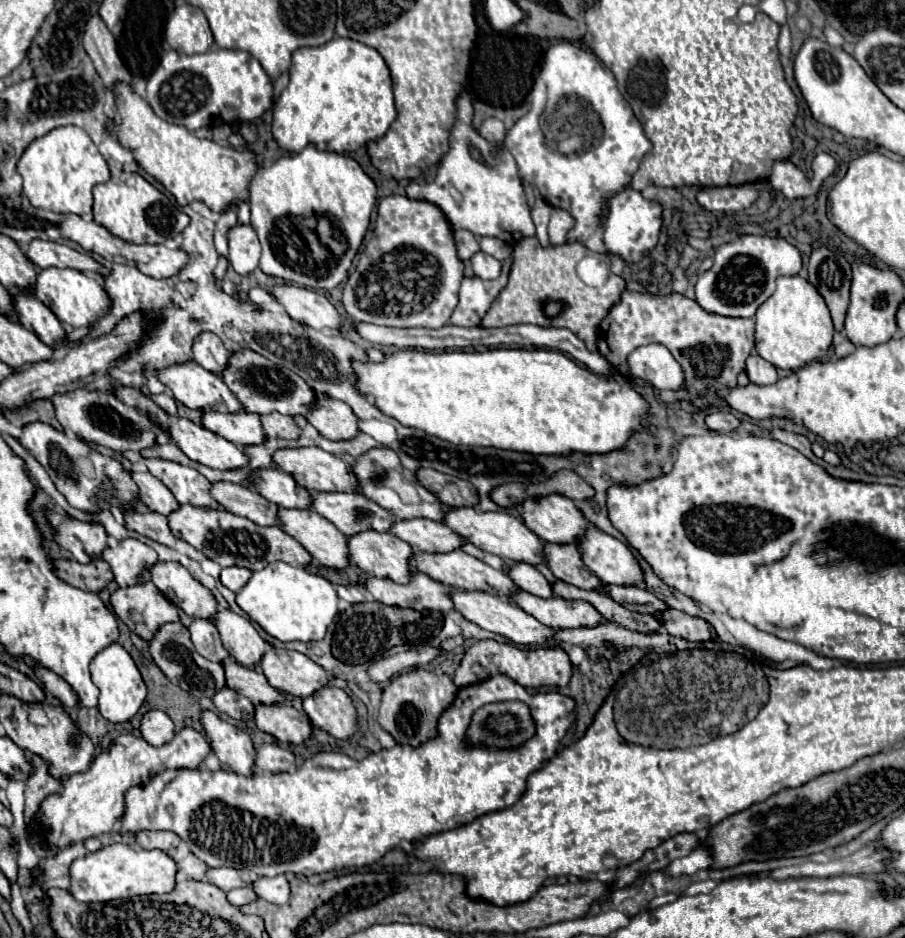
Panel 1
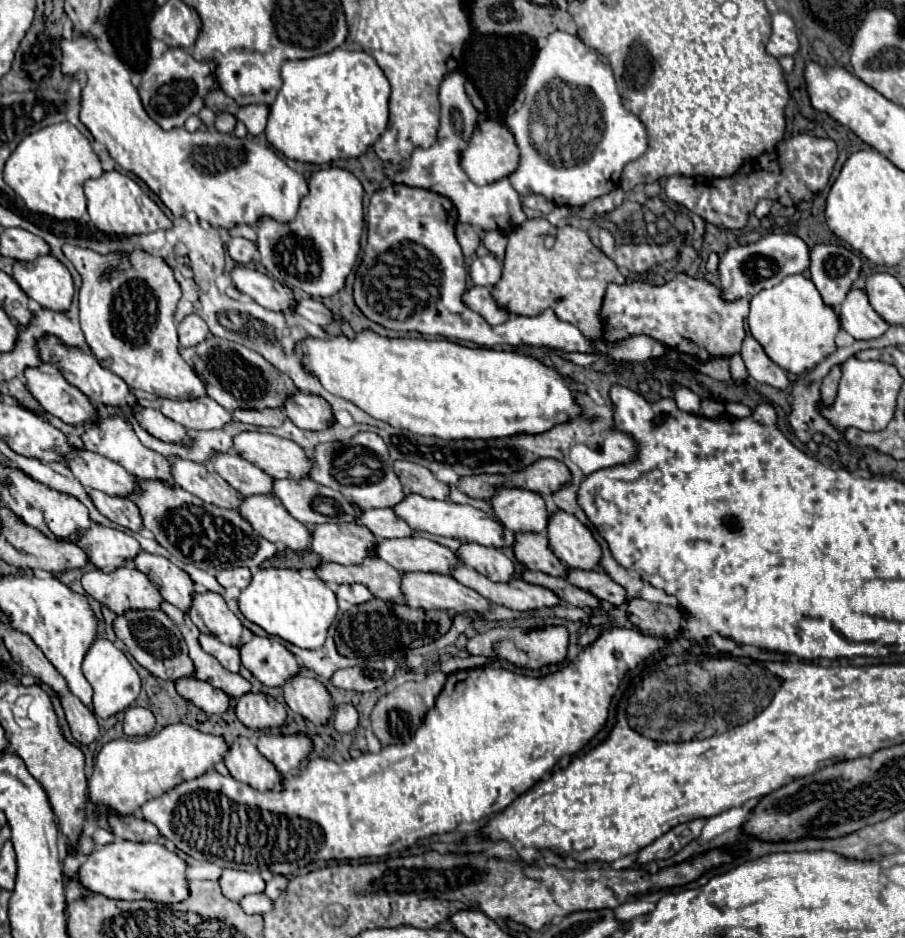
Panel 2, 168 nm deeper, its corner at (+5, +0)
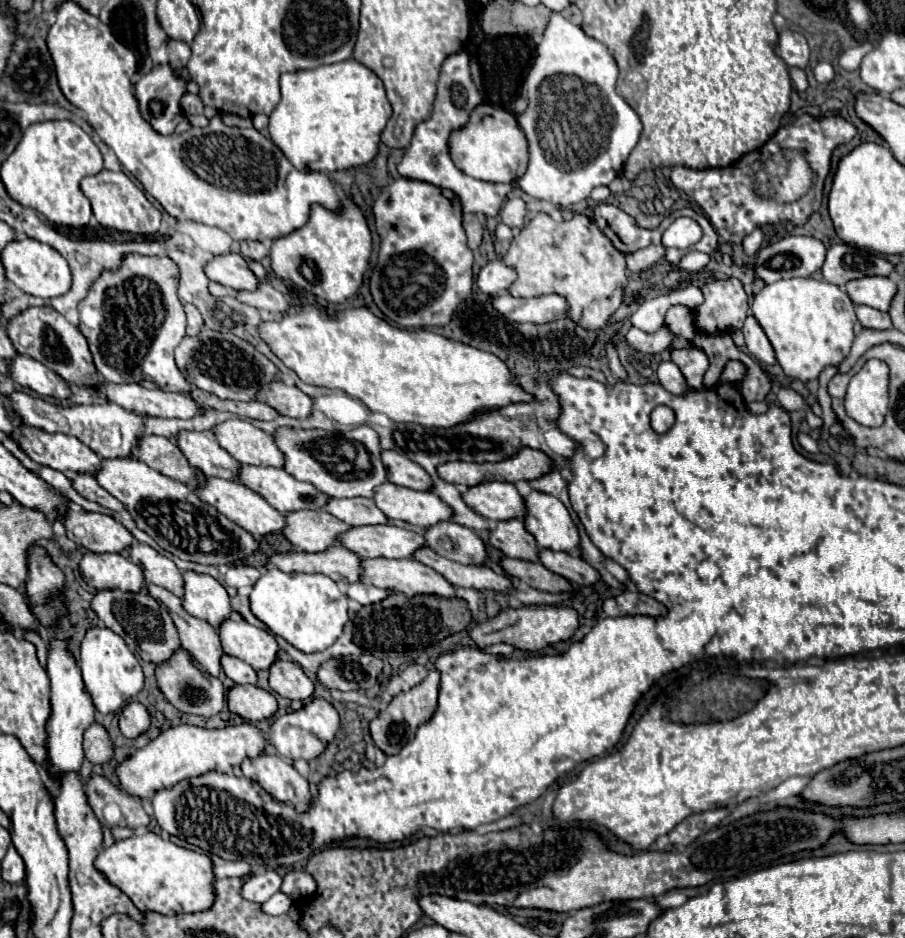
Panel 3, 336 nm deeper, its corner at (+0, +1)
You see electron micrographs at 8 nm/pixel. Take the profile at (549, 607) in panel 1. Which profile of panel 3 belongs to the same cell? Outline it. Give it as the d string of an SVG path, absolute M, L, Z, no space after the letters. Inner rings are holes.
M418 548L412 554L414 560L420 564L436 570L440 576L444 576L450 584L464 586L464 588L474 588L474 590L496 590L496 592L506 592L510 588L510 580L504 574L496 574L488 566L476 566L476 564L460 564L448 558L438 556L430 548Z

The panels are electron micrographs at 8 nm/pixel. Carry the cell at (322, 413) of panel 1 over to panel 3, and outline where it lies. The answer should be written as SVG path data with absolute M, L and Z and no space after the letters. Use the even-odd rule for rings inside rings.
M284 382L264 384L264 388L256 392L256 400L292 418L308 418L312 410L312 400L296 386L286 386Z

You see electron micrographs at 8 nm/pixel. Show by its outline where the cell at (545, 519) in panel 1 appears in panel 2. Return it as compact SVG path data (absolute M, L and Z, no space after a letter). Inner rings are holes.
M501 487L491 505L499 521L513 533L543 533L551 517L543 497L527 489Z

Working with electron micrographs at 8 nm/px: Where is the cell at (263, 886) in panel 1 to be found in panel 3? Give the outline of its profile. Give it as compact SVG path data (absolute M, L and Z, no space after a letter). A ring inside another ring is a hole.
M296 870L296 872L288 872L284 876L282 888L284 894L288 894L292 900L300 900L300 898L310 898L316 892L316 880L304 872L304 870Z

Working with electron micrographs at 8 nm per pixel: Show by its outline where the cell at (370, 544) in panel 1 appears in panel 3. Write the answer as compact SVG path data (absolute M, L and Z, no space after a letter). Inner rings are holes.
M300 510L300 512L286 512L286 526L280 534L292 544L294 550L304 552L322 552L328 546L336 544L336 536L346 532L350 526L336 516L320 510Z

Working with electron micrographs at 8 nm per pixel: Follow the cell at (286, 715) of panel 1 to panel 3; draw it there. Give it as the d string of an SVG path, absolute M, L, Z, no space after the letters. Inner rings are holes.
M234 684L228 694L226 694L226 700L228 700L228 708L230 712L242 716L246 722L258 722L258 720L264 720L264 718L272 718L278 704L276 704L276 698L258 688L258 686L240 686L240 684Z

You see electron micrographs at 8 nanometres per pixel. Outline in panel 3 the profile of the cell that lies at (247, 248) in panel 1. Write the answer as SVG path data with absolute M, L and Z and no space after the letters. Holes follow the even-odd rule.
M242 242L240 244L242 246L242 256L244 258L250 258L250 260L256 260L256 262L260 262L262 258L266 258L268 256L268 248L262 244L262 242Z

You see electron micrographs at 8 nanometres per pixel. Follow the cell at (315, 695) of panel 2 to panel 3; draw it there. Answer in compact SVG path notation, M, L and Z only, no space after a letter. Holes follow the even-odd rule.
M276 660L268 668L268 674L270 674L268 676L270 688L276 694L280 694L282 698L288 698L288 700L308 700L314 694L312 680L294 662Z

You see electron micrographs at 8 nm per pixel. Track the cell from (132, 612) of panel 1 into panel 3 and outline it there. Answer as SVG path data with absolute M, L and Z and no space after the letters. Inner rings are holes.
M86 552L80 560L80 574L96 590L146 592L142 568L120 554Z

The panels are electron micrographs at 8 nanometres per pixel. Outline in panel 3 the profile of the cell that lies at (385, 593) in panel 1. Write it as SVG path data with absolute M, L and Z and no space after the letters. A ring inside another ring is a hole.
M332 546L324 552L284 552L272 554L270 564L282 572L308 572L324 574L338 584L352 584L362 578L360 556L346 550L344 546Z

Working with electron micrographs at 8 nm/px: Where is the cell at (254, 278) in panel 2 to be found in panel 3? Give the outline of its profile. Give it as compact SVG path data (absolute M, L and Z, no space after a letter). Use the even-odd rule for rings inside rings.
M234 252L212 258L204 266L204 274L212 282L218 282L234 290L256 290L256 284L258 284L258 278L246 266L246 260Z

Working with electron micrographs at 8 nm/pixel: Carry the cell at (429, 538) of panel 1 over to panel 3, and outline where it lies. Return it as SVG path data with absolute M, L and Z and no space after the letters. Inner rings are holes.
M330 498L324 508L328 514L340 518L348 526L364 524L386 524L386 516L376 508L370 498Z

